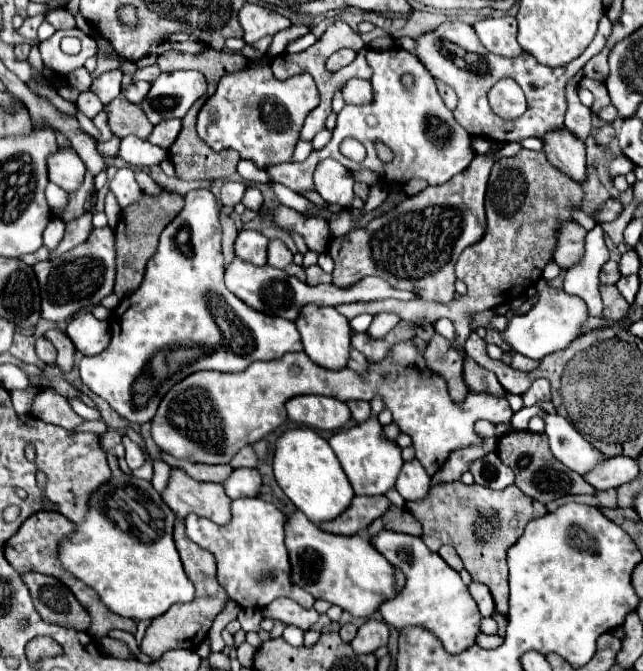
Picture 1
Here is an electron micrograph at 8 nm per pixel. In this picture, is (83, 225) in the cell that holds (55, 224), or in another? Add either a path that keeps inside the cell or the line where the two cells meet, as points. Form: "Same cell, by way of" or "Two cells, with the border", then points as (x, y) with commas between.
Two cells, with the border (51, 252), (55, 248), (58, 248), (58, 245), (62, 242), (62, 239), (65, 235), (65, 224)

